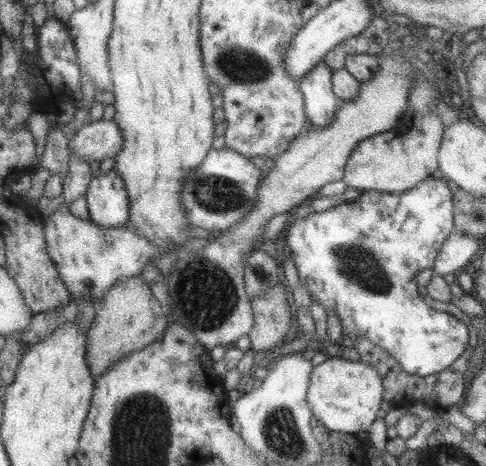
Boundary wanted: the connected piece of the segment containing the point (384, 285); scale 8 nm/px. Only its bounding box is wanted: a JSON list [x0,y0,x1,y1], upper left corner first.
[283,176,469,377]

